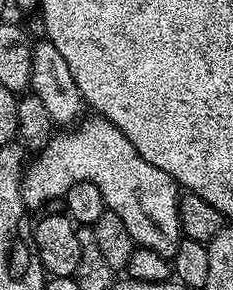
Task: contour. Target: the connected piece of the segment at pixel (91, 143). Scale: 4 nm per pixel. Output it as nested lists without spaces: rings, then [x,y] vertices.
[[[100,116],[92,117],[54,133],[53,139],[32,155],[33,163],[26,170],[24,167],[19,178],[23,204],[41,208],[47,200],[64,198],[74,182],[90,182],[103,192],[106,207],[123,220],[137,246],[151,248],[151,252],[172,260],[183,237],[179,224],[181,194],[176,180],[155,164],[147,164],[115,124]]]

